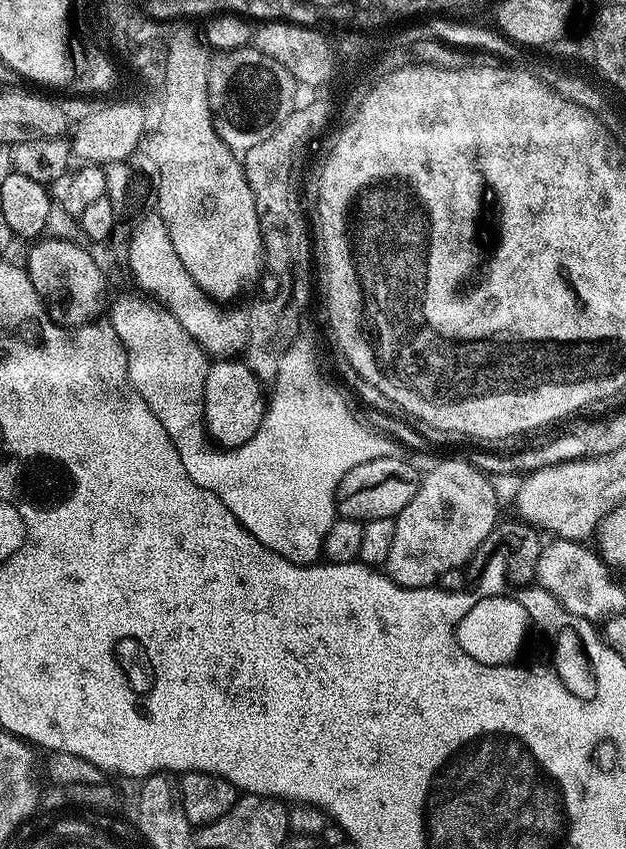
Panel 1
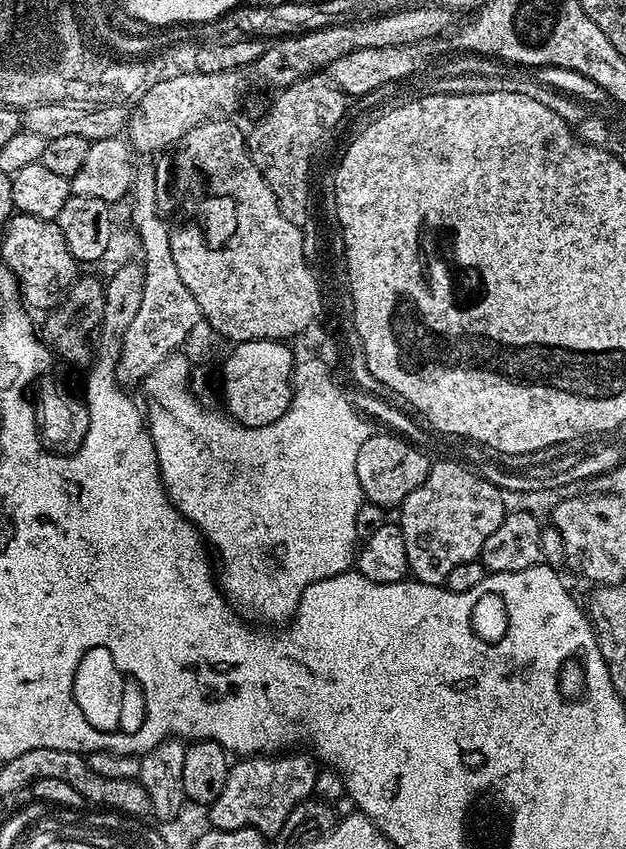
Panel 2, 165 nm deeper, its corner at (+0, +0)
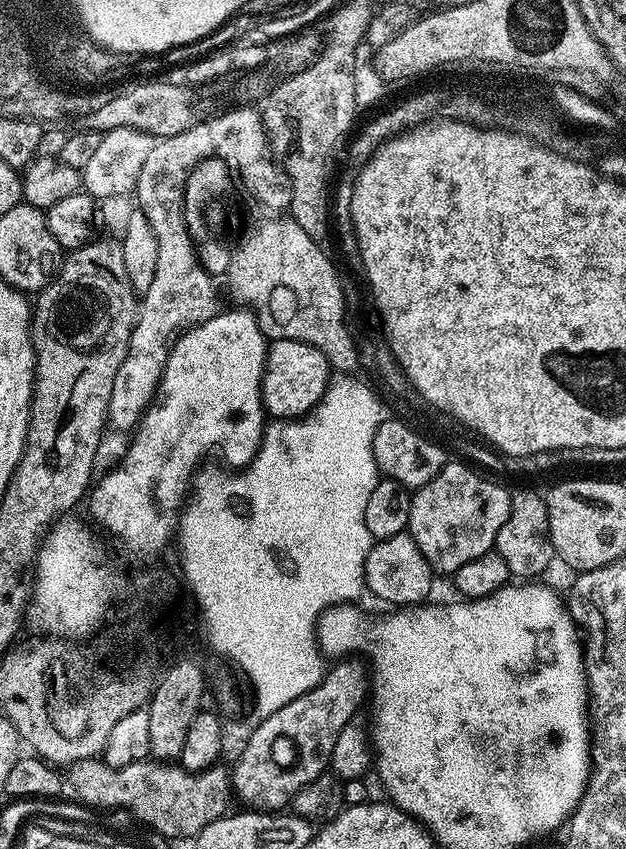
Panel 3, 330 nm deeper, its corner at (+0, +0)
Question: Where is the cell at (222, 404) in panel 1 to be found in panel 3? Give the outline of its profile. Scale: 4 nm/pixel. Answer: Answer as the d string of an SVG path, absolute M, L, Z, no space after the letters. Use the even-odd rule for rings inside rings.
M273 340L268 344L268 358L264 362L262 395L264 410L269 417L294 420L307 416L328 389L330 369L328 359L314 346L297 340Z

